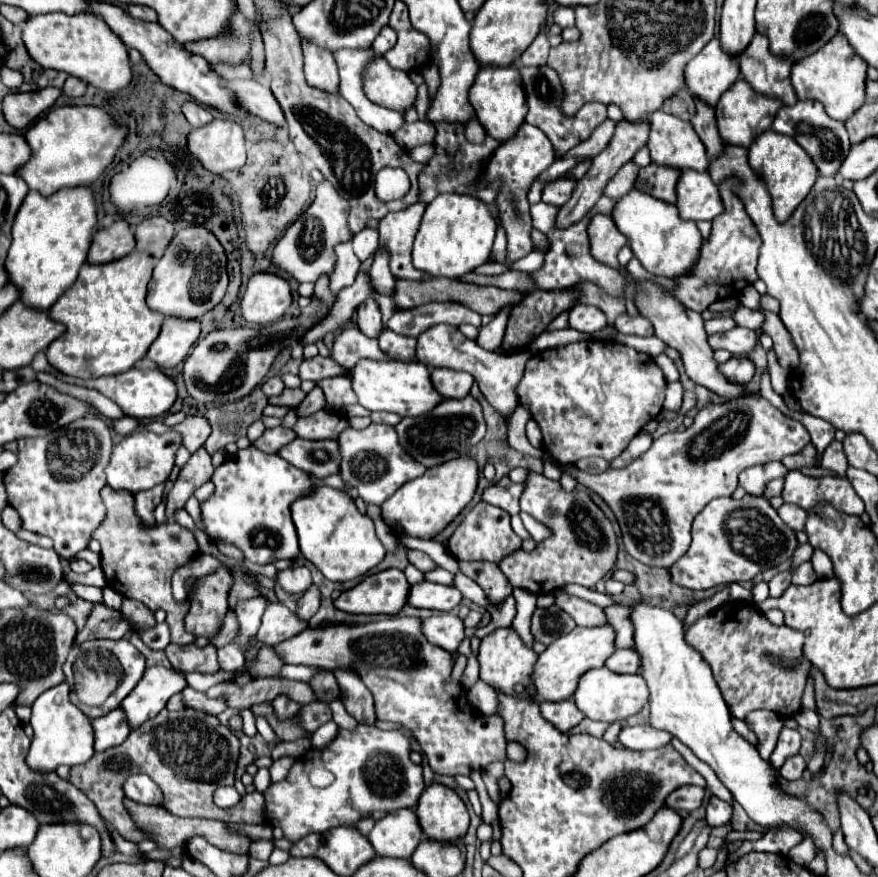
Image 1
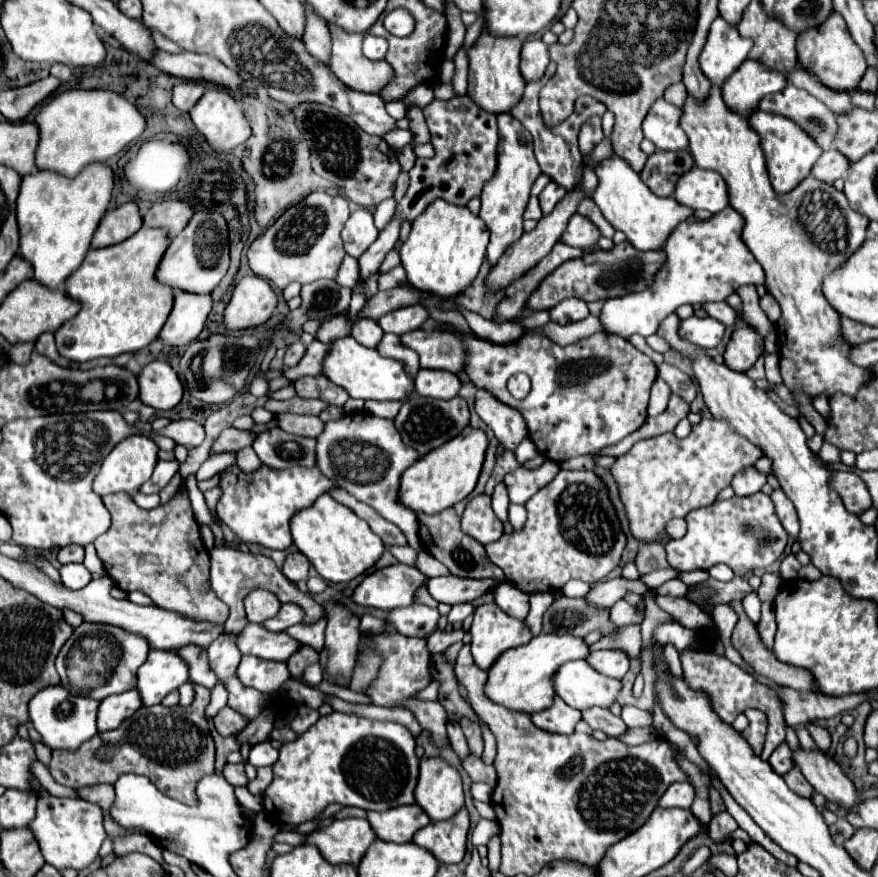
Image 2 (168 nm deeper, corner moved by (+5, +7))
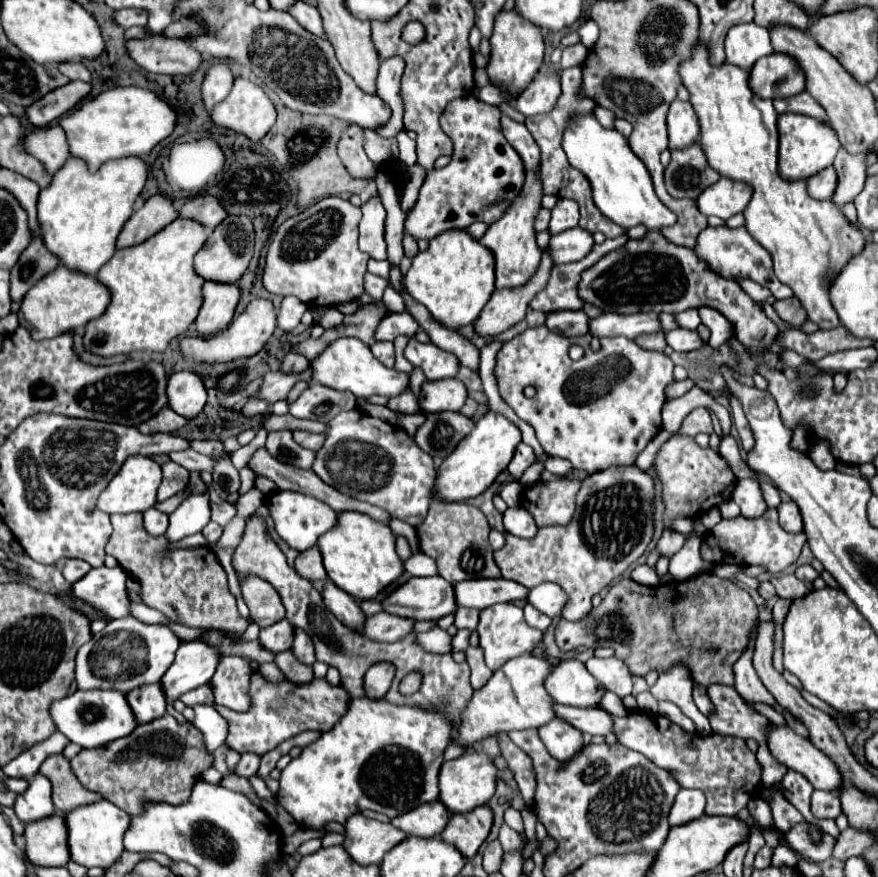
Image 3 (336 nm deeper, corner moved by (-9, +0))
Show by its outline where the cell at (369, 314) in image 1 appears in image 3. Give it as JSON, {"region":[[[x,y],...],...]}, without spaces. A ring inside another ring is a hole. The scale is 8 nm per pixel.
{"region":[[[375,342],[375,344],[371,344],[371,352],[383,366],[393,368],[393,364],[395,364],[393,342]]]}

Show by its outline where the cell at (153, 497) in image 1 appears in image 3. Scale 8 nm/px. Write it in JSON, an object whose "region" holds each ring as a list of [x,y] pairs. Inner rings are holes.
{"region":[[[165,462],[161,466],[161,470],[163,470],[163,480],[159,486],[157,502],[163,502],[163,500],[175,496],[177,492],[181,492],[187,486],[187,470],[183,470],[181,466],[175,466],[173,462]]]}

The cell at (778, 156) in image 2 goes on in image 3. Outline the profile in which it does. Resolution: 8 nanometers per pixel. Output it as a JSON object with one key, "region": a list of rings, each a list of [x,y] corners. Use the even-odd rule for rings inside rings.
{"region":[[[779,114],[779,174],[785,180],[805,180],[831,166],[839,148],[837,134],[827,122],[803,114]]]}

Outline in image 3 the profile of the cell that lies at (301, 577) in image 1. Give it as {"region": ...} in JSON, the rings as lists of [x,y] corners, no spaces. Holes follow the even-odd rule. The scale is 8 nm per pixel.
{"region":[[[317,546],[299,552],[299,556],[295,558],[295,570],[307,580],[325,580],[327,578],[325,570],[323,570],[321,552]]]}

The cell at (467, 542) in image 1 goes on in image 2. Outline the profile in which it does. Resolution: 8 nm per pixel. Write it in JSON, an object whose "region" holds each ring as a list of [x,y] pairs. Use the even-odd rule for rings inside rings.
{"region":[[[481,493],[481,495],[475,495],[463,515],[461,515],[461,531],[469,537],[473,537],[475,541],[483,543],[483,545],[489,545],[497,539],[501,539],[503,535],[503,523],[497,519],[497,515],[493,513],[493,507],[491,507],[491,495],[487,493]]]}

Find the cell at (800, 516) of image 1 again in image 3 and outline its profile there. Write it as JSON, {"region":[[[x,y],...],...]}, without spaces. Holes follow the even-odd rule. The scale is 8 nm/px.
{"region":[[[793,500],[779,504],[777,512],[779,512],[779,524],[781,524],[783,530],[787,530],[787,532],[803,532],[803,520],[801,520],[799,508],[795,506]]]}

